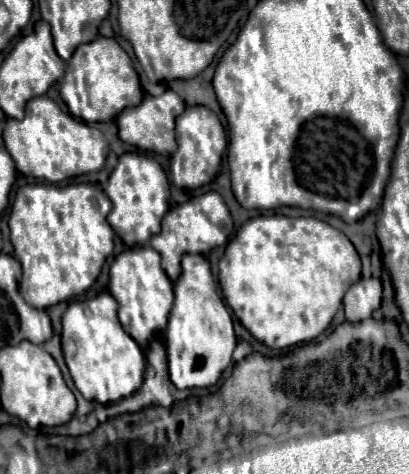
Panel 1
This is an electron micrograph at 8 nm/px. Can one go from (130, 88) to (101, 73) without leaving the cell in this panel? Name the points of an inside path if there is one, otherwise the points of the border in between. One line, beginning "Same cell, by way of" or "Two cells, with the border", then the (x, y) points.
Same cell, by way of (115, 85)

